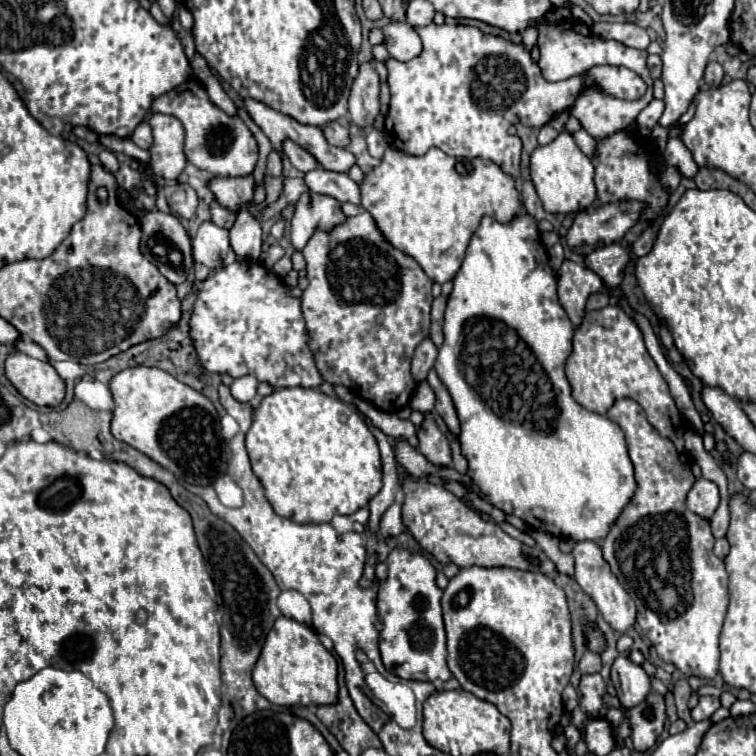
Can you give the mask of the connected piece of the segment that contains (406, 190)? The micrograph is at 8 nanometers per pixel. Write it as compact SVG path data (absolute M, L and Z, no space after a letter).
M387 148L381 164L369 174L365 174L361 194L361 206L375 218L383 236L397 250L413 256L421 264L425 274L439 284L453 280L453 276L461 268L465 248L485 214L491 214L497 222L505 224L511 222L521 208L521 198L519 190L515 188L515 180L505 174L497 164L485 162L481 158L453 158L441 152L439 148L431 148L423 156L409 156L397 148Z

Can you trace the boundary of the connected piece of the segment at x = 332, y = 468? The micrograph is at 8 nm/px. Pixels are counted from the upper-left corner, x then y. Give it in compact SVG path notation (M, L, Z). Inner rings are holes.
M295 386L265 396L247 432L247 452L273 510L297 524L319 524L329 522L335 514L353 514L365 508L383 486L377 440L369 432L365 420L339 398L313 388Z

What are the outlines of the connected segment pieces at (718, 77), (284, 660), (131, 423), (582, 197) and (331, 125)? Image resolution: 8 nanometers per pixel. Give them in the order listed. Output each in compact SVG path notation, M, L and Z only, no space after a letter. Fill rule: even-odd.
M711 60L711 62L707 64L707 68L705 68L705 82L707 82L709 86L719 86L721 80L723 80L723 68L721 68L719 62Z
M277 618L267 642L263 644L259 662L253 670L253 682L261 696L279 706L309 706L309 704L335 704L337 702L337 660L325 650L317 634L291 618Z
M147 366L119 372L109 388L115 400L111 432L117 440L137 448L189 484L209 486L227 474L231 454L225 454L227 440L221 434L219 414L207 396L179 382L169 372Z
M569 116L561 134L551 144L535 148L535 152L531 154L531 180L543 202L545 212L551 212L551 214L569 214L577 210L581 212L581 210L587 210L597 198L595 184L593 184L593 164L577 148L573 140L573 132L577 128L581 126L573 116Z
M327 122L323 126L323 134L331 146L339 146L339 148L349 146L349 130L339 122Z

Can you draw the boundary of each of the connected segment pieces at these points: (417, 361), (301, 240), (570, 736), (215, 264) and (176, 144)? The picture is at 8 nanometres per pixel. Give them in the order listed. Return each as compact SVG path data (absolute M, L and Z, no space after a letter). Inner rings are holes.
M429 338L423 340L415 348L415 356L411 360L411 374L413 374L415 382L423 382L427 378L427 372L433 368L435 358L437 358L437 348Z
M305 192L295 204L295 214L291 218L291 242L297 250L303 250L315 230L329 232L345 222L341 204L323 194Z
M567 726L565 728L565 738L567 738L567 752L569 754L573 754L573 750L575 750L575 744L581 740L581 734L579 734L579 730L575 728L575 726Z
M203 222L193 238L193 258L199 264L215 270L223 264L229 252L229 230L215 226L213 222Z
M151 114L149 126L153 130L153 144L149 146L153 158L153 178L177 180L187 158L183 154L183 126L175 116Z

